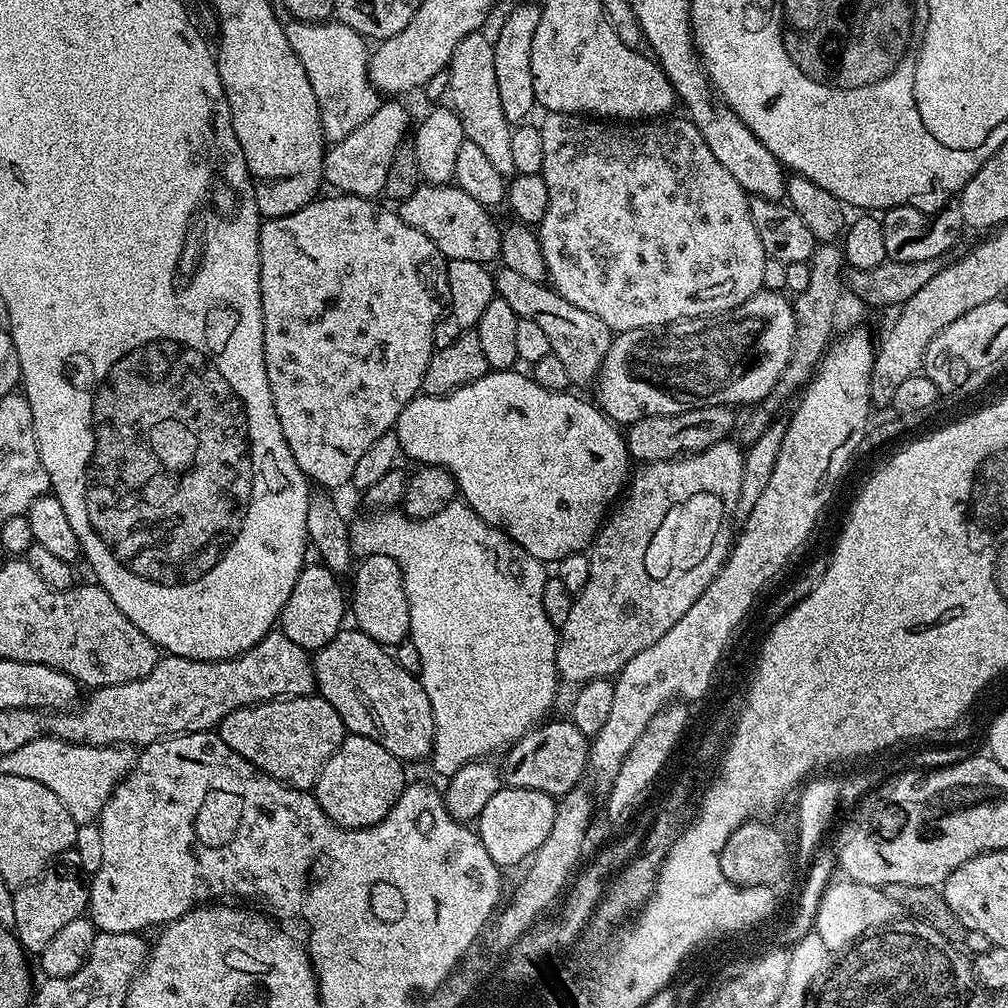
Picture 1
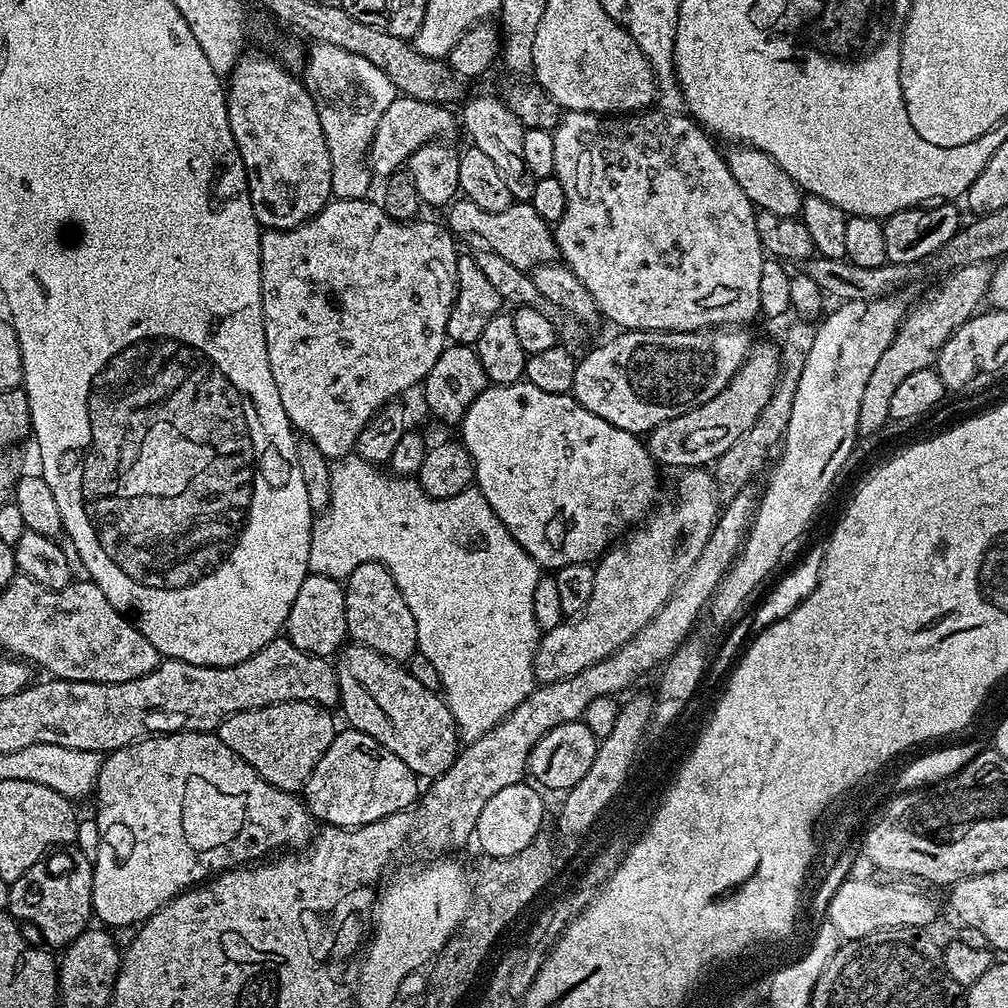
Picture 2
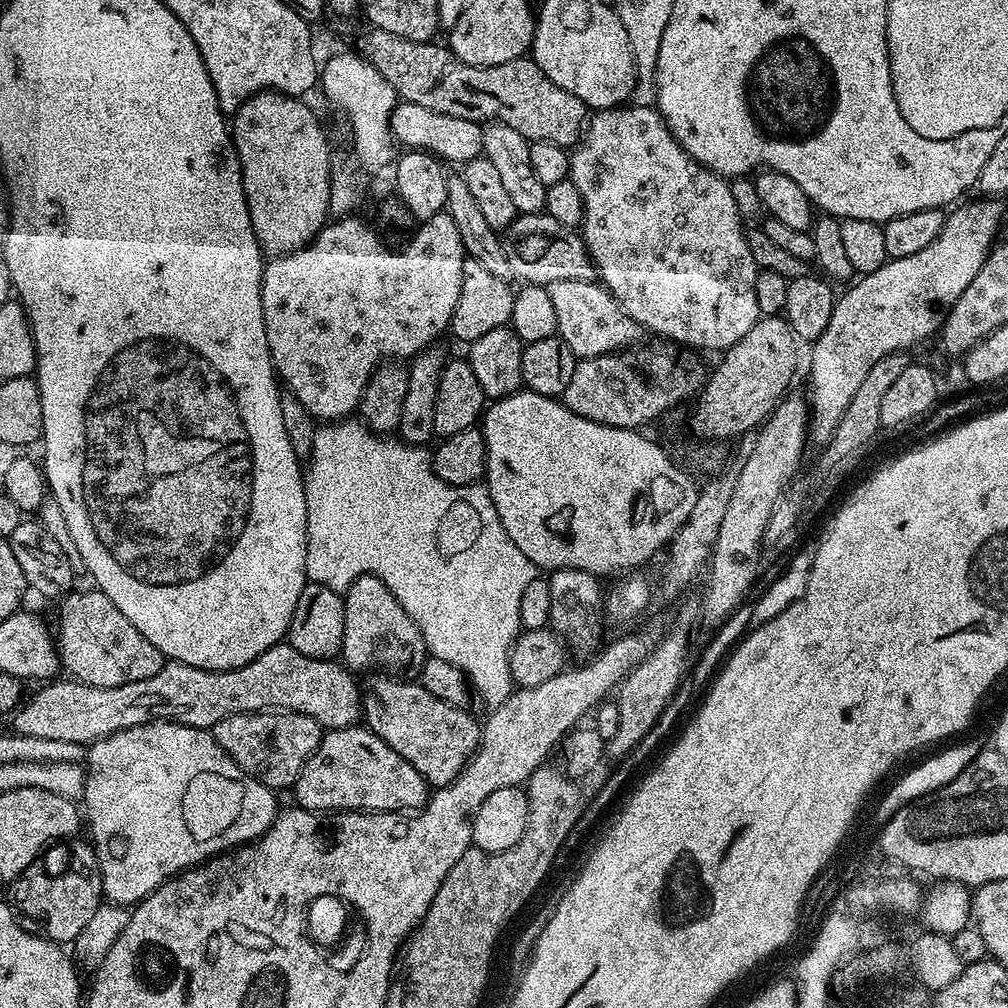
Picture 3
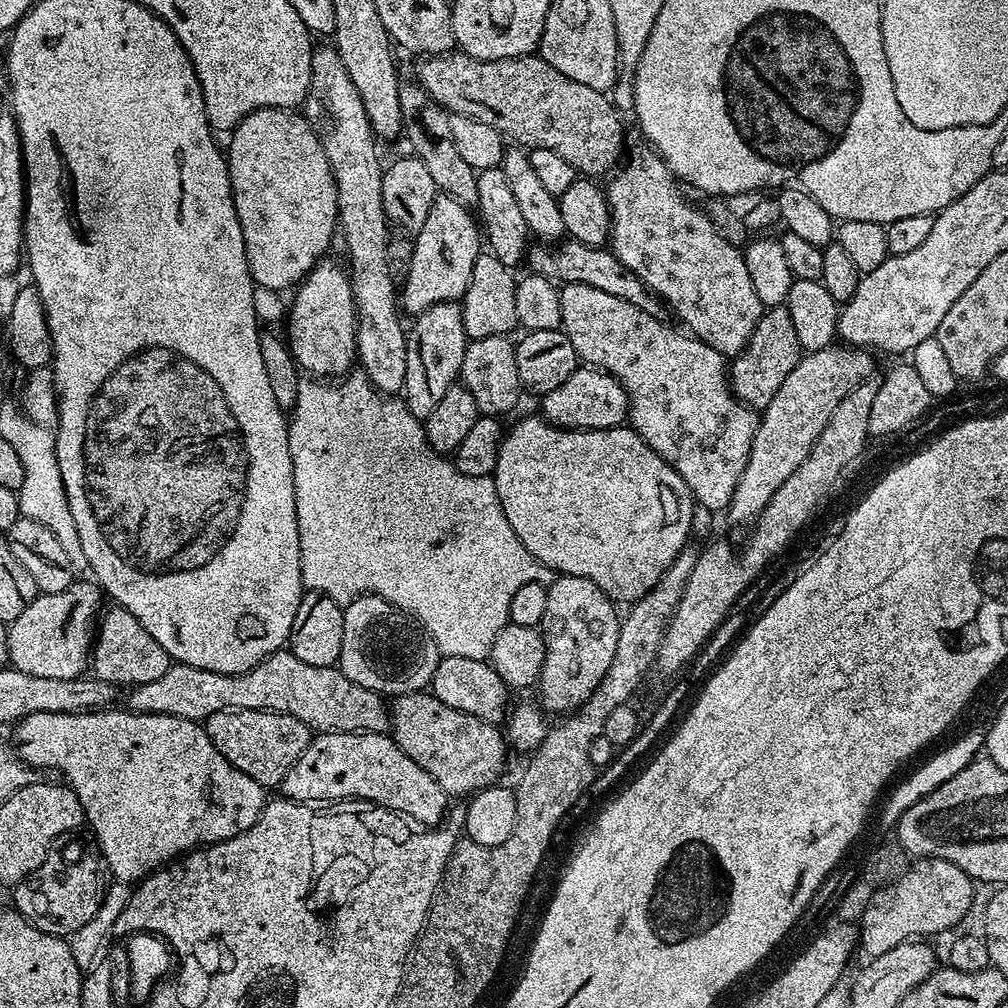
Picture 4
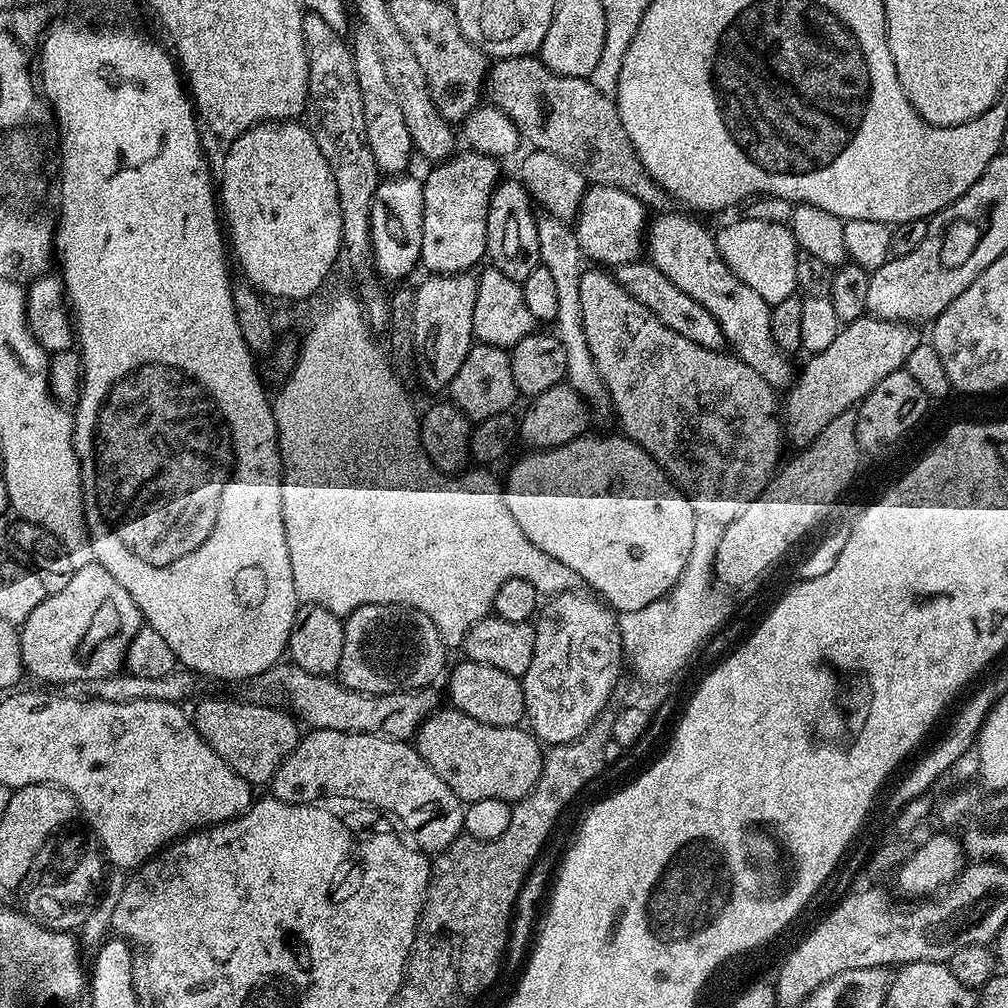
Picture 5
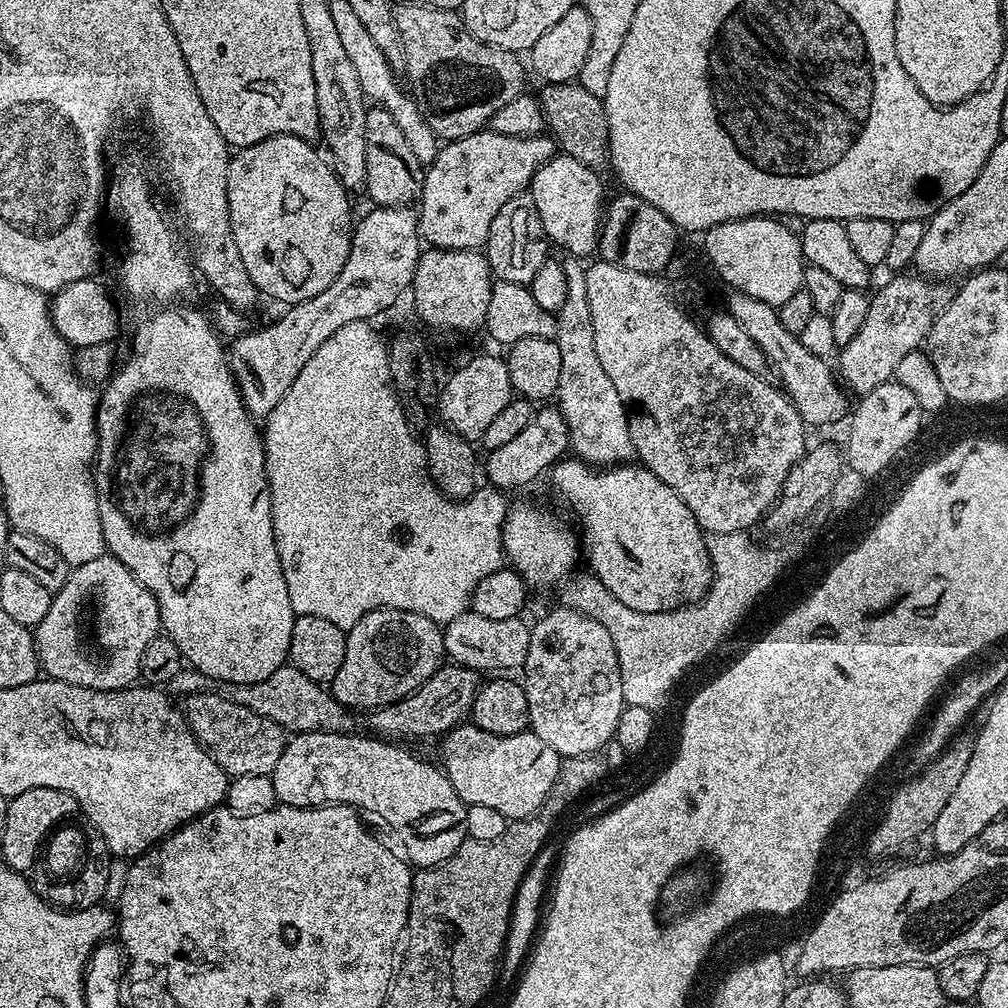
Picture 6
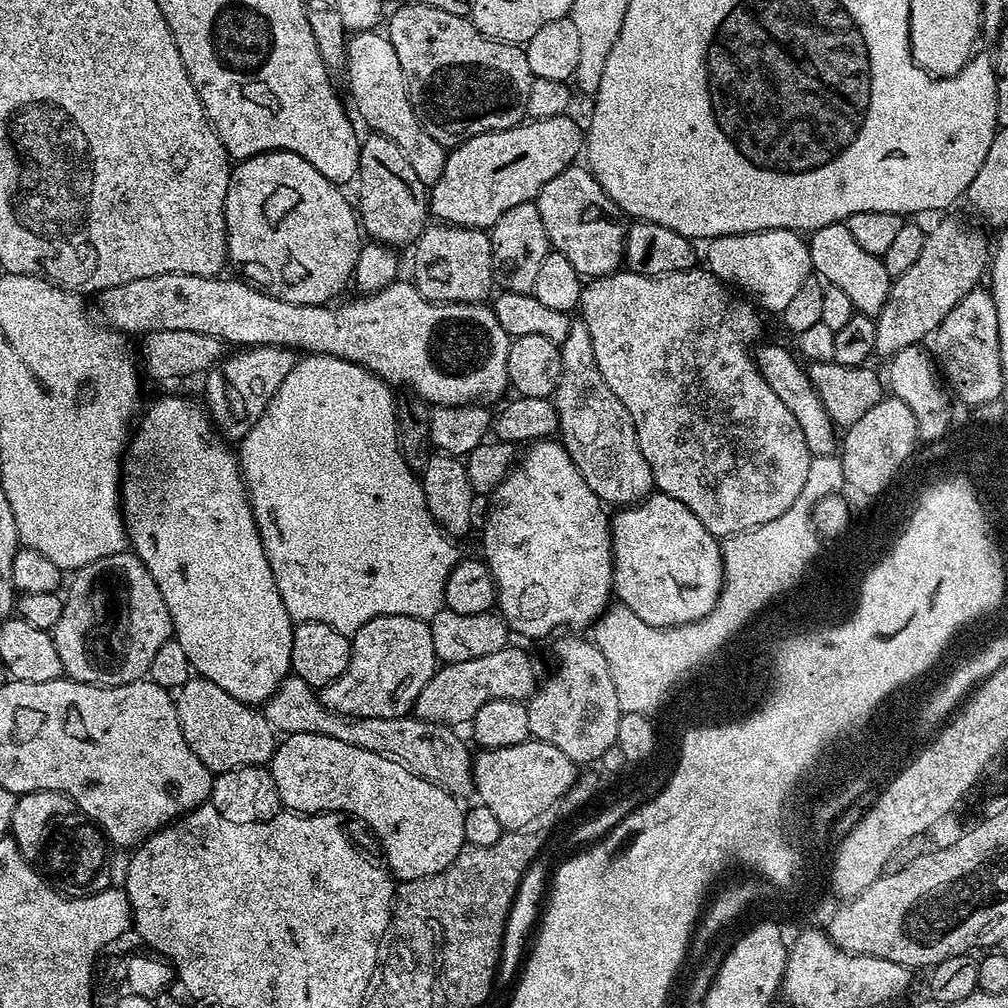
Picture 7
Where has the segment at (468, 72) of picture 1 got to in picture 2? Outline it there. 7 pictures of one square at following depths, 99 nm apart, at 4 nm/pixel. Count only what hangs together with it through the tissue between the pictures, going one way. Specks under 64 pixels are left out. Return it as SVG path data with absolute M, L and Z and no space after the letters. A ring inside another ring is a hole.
M496 96L474 97L464 108L462 128L468 131L468 136L472 139L469 141L494 162L494 166L506 181L506 187L510 190L513 201L531 201L537 179L530 174L526 158L522 158L522 134L525 127L523 122L508 109L507 103Z

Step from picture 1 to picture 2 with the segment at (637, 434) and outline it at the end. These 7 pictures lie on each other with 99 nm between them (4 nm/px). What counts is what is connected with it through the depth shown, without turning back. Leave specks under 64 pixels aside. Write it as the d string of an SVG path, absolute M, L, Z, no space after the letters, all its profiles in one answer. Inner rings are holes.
M753 343L748 357L742 366L730 378L730 382L710 402L702 402L702 406L692 408L673 420L662 422L647 433L648 453L657 465L675 470L691 470L711 465L719 456L726 454L730 446L741 434L746 434L750 426L754 426L758 414L762 414L766 402L770 402L770 394L774 394L774 386L780 377L780 349L775 343Z

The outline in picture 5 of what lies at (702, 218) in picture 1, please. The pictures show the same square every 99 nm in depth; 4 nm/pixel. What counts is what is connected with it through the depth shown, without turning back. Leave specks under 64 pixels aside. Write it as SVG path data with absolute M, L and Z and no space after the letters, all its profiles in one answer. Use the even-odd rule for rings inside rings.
M679 211L660 214L651 221L646 232L646 256L682 294L690 294L694 302L702 302L710 314L722 326L727 347L750 366L772 387L773 390L787 390L794 383L794 368L787 355L776 347L770 326L772 309L755 290L750 290L730 266L718 254L715 235L707 232L696 220L680 216Z

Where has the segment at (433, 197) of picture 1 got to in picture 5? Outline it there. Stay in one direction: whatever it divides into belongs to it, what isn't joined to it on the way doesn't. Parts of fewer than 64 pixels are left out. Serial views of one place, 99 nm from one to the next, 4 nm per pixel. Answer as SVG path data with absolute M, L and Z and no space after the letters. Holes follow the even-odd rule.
M641 258L617 264L614 275L629 294L638 302L642 302L642 306L646 306L646 310L650 310L650 314L654 314L658 322L662 322L662 326L670 326L674 334L682 334L682 338L690 338L690 342L706 350L725 351L726 341L722 334L722 326L718 326L714 314L710 314L710 310L706 310L702 302L694 302L690 294L682 294L682 290L678 290L678 286L674 286L670 278L666 278L666 274L662 274L662 270L658 270L658 266L654 266L651 260Z

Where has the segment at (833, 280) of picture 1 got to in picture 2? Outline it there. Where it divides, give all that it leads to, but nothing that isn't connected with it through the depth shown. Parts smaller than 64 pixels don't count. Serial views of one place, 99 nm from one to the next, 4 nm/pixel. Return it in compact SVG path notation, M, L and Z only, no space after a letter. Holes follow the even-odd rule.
M796 323L800 324L790 325L784 332L784 341L779 341L778 344L780 377L774 386L774 394L770 394L770 402L766 402L762 414L758 414L754 426L750 426L750 430L746 430L746 434L741 434L734 442L734 446L730 446L730 450L726 450L726 454L722 454L714 461L714 479L721 501L726 502L730 498L734 498L734 494L738 494L738 490L742 490L742 486L753 483L757 479L756 471L764 463L766 463L765 465L769 463L768 451L772 447L775 449L783 441L784 431L790 422L790 410L794 407L794 398L798 394L798 378L802 378L802 366L806 366L806 357L810 355L810 346L814 346L814 334L816 333L815 323Z

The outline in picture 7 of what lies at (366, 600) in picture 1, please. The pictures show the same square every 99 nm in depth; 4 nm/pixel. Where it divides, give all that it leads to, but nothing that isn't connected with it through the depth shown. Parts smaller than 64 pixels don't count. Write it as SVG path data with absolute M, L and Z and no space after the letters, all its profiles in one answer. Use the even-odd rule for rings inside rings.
M379 616L350 637L352 653L346 670L334 682L319 689L322 703L343 716L398 718L416 707L422 686L430 682L438 661L429 621L409 616Z

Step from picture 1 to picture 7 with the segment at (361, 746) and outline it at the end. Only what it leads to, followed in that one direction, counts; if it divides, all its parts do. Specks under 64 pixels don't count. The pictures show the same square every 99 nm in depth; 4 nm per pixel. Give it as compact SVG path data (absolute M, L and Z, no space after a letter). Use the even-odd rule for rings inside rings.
M288 734L276 745L276 752L270 761L270 771L280 795L281 805L285 809L297 814L345 814L344 812L349 812L350 815L357 816L380 839L380 848L384 851L385 858L388 859L386 867L397 881L417 880L418 878L426 878L427 876L438 874L442 870L446 870L446 866L450 866L450 862L454 862L454 858L458 858L458 854L466 847L464 843L465 809L463 807L460 808L461 801L453 796L452 793L434 786L426 778L414 774L409 768L398 763L397 760L391 760L377 752L362 750L358 746L350 746L350 742L338 742L338 738L330 738L322 734Z

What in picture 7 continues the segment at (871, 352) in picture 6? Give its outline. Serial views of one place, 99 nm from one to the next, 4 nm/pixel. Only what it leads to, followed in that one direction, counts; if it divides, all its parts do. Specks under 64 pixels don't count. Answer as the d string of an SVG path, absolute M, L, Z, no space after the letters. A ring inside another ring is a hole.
M944 220L933 232L929 231L925 235L922 255L918 257L918 262L914 262L914 266L910 266L910 270L906 270L906 274L893 279L890 294L886 298L879 316L875 317L876 352L879 355L891 358L903 347L927 341L943 319L950 314L950 310L954 309L962 298L965 298L981 283L979 280L983 276L985 279L986 269L990 264L990 240L988 244L987 238L979 232L981 229L976 228L967 228L960 220Z

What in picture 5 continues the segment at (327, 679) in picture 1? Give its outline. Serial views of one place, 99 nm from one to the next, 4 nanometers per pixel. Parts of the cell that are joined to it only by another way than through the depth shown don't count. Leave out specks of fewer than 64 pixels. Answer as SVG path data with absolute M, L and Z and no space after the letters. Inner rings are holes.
M451 706L441 707L420 723L414 747L426 766L454 790L456 797L468 804L482 798L515 802L530 795L542 774L546 755L541 741L531 731L520 726L486 726L486 722L478 722L478 718L470 718L470 714Z

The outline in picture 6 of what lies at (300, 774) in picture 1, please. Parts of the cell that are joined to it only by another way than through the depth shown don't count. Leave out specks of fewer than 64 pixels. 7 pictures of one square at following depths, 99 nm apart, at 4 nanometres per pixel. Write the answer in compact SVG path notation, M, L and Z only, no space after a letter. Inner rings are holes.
M199 692L187 697L182 711L197 742L222 766L227 776L271 777L278 758L284 753L286 733L282 726L270 722L270 718L262 718L262 714L254 714L254 710L246 710L246 706L238 706L238 702L226 702L217 692Z

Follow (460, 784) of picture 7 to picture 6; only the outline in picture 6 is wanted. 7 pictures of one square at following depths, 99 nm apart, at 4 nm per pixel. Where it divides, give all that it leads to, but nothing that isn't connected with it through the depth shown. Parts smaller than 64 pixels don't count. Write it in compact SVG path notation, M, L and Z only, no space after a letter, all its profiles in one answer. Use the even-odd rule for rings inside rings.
M290 662L284 663L270 678L262 678L262 682L253 684L231 684L210 678L198 669L185 666L178 674L174 674L172 681L166 686L169 693L177 692L180 698L187 698L199 692L217 692L226 702L238 702L238 706L246 706L246 710L254 710L254 714L262 714L262 718L270 718L278 726L284 728L285 733L298 732L333 732L334 734L348 734L353 731L356 720L351 711L332 697L331 691L325 685L314 682L302 674Z

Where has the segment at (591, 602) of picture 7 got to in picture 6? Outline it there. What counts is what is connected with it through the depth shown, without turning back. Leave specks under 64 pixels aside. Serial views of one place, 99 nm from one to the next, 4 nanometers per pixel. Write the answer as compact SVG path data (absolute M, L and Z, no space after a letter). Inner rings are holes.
M515 504L509 507L504 518L502 542L507 563L515 568L525 585L548 588L559 585L573 575L576 559L581 559L582 544L560 520L532 504ZM533 584L533 585L532 585Z

